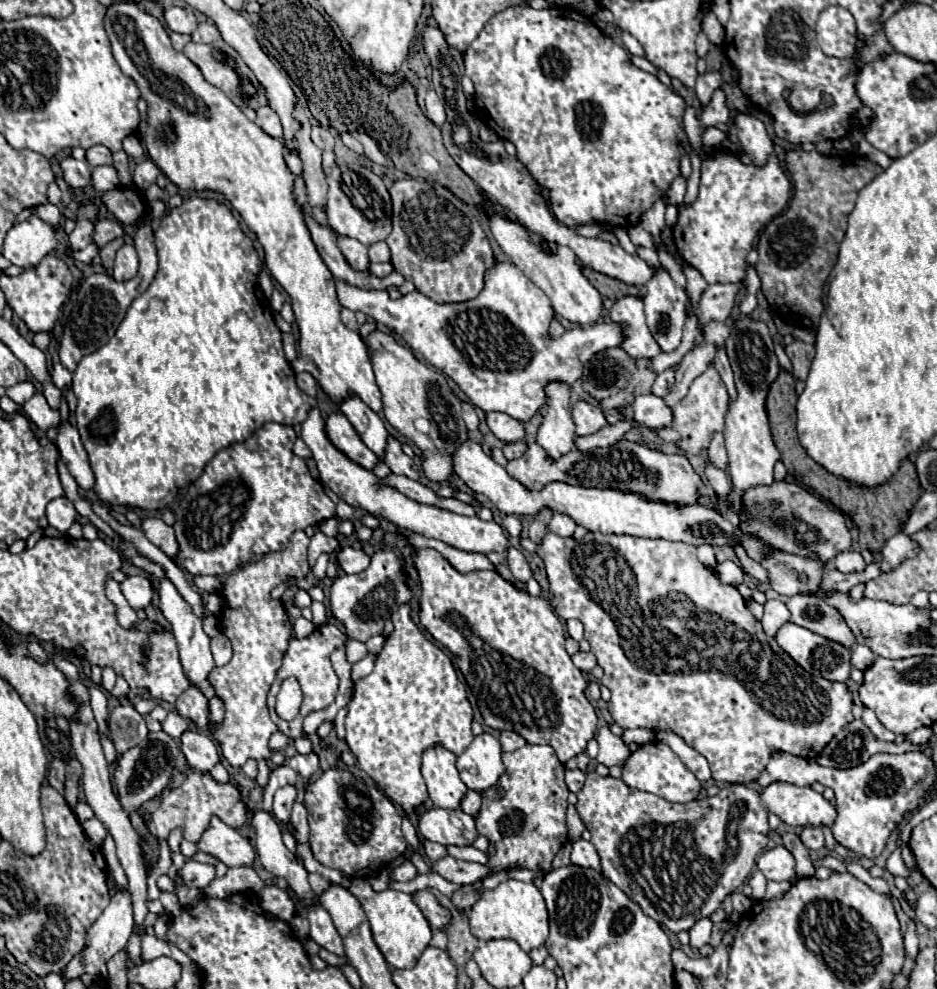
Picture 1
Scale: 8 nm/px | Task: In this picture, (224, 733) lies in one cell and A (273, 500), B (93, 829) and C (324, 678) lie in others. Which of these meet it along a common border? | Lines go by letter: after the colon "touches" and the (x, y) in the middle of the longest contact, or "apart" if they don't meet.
A: touches (265, 554)
B: apart
C: touches (272, 684)

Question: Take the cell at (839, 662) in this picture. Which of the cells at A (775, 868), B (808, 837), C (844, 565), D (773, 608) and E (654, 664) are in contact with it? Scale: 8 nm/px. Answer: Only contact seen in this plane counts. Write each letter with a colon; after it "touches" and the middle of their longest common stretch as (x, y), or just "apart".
A: apart
B: apart
C: apart
D: touches (780, 627)
E: touches (802, 666)

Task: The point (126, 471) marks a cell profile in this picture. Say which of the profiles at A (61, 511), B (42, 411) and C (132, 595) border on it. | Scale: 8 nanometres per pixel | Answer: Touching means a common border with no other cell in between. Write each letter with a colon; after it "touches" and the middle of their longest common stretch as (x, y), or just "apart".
A: apart
B: apart
C: apart

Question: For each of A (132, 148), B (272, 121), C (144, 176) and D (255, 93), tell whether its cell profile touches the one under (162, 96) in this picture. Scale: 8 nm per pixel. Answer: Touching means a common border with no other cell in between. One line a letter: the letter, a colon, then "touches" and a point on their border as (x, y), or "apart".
A: touches (144, 147)
B: touches (266, 132)
C: touches (154, 164)
D: touches (211, 82)

